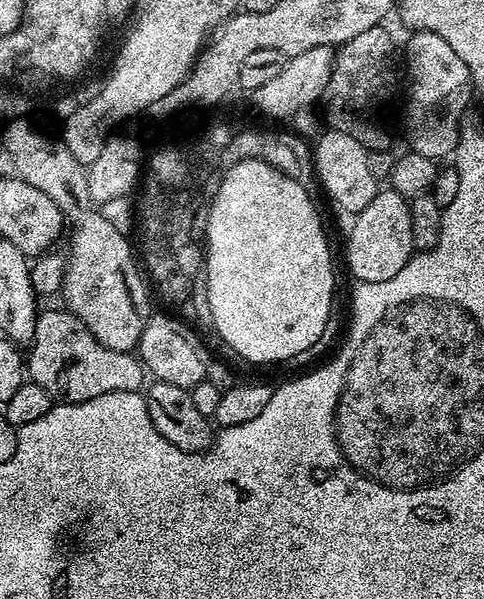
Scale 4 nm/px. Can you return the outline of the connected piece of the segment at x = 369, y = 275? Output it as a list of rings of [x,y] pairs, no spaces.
[[[380,189],[375,199],[359,214],[354,215],[351,231],[347,234],[347,266],[355,282],[393,280],[405,268],[417,243],[411,219],[411,203],[396,190]]]

